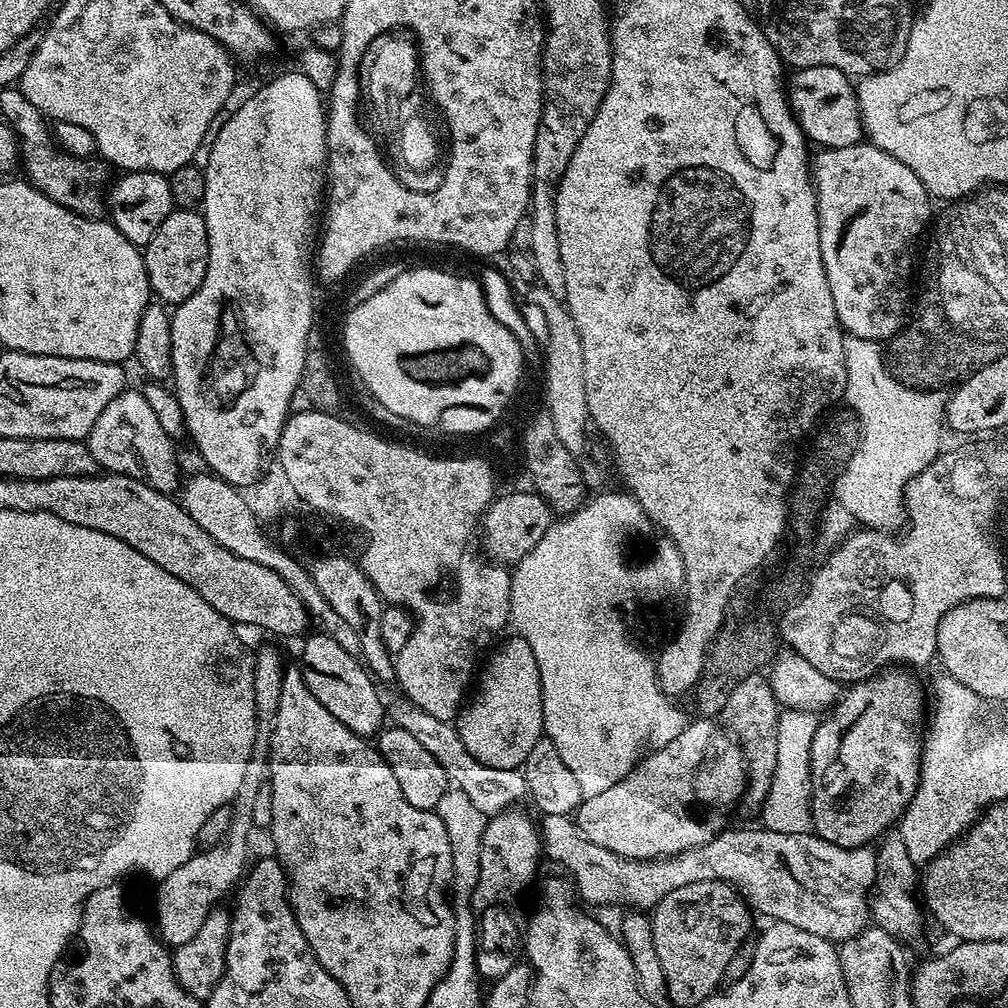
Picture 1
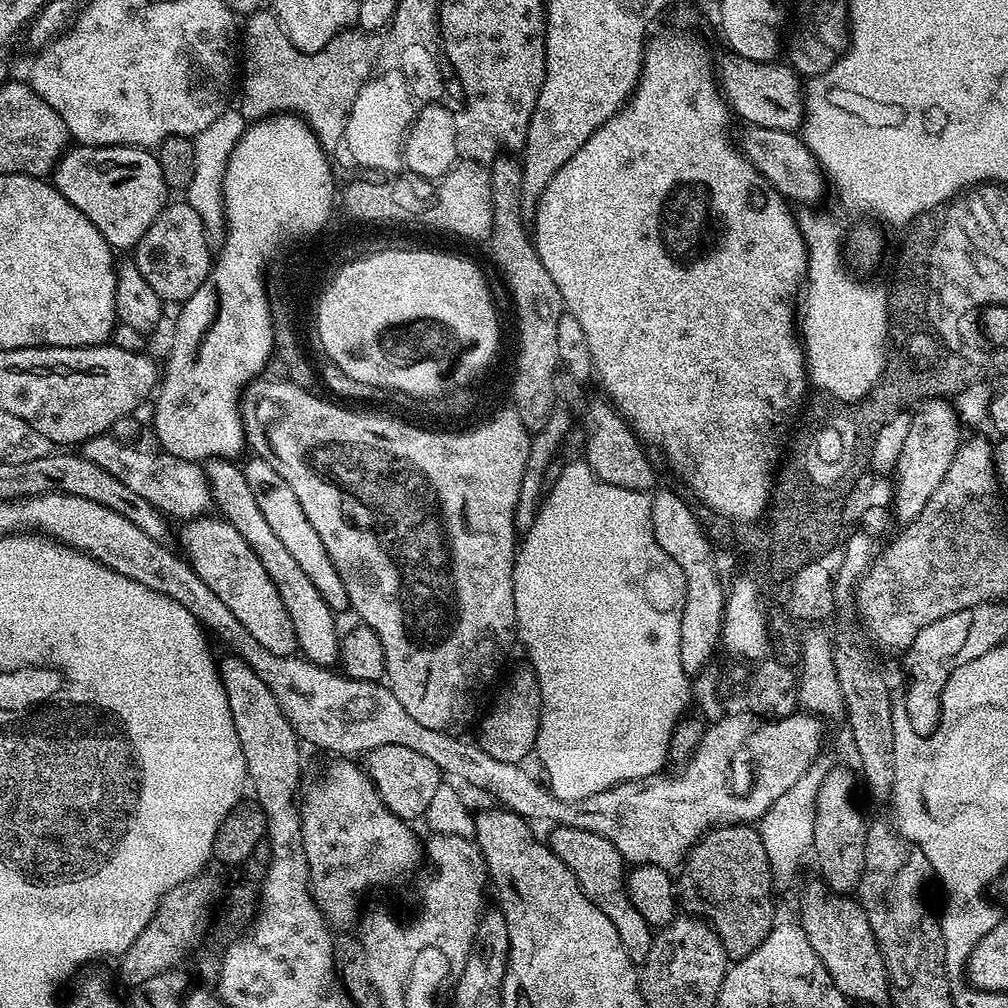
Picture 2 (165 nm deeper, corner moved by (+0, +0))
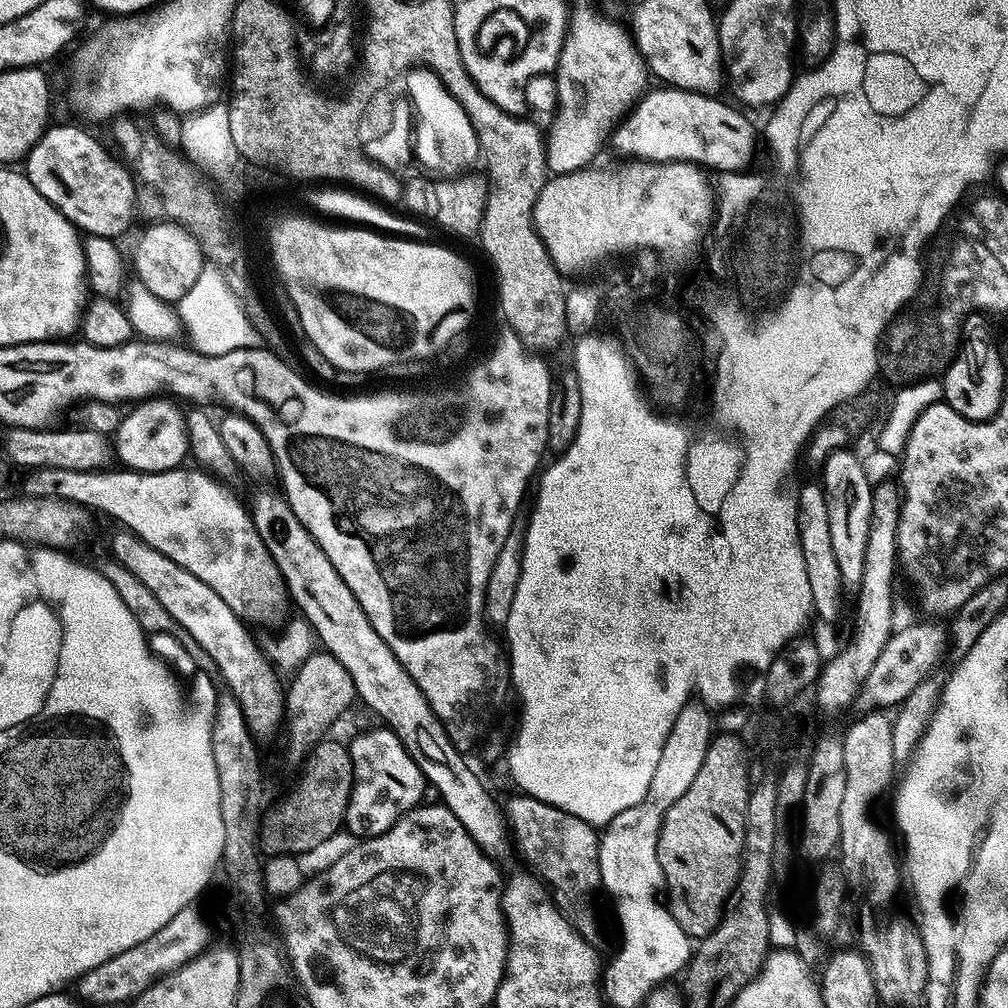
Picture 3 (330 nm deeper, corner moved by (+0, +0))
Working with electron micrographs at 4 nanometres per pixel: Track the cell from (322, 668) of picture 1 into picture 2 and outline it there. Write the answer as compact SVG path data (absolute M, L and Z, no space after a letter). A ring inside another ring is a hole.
M209 460L203 465L204 473L212 486L215 503L220 504L219 515L227 519L246 538L246 546L258 554L258 562L270 574L270 580L278 589L282 597L282 604L286 606L286 612L290 614L290 622L294 622L294 634L296 635L296 647L302 653L304 659L313 660L316 664L332 666L340 659L341 633L336 633L337 613L318 594L314 582L306 578L306 574L298 567L298 562L286 551L286 545L274 535L273 529L267 523L263 512L260 511L252 488L244 474L243 467L236 460Z

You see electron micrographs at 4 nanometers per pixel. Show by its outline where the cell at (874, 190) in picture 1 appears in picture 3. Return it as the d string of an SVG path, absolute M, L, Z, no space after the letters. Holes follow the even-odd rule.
M656 86L645 91L632 105L630 111L615 125L610 136L613 144L622 155L636 162L655 162L657 164L695 164L705 169L716 168L721 172L738 172L749 167L752 151L756 148L758 132L752 129L752 124L739 112L741 109L735 103L727 104L724 100L716 100L715 95L703 92L687 92L671 86Z

